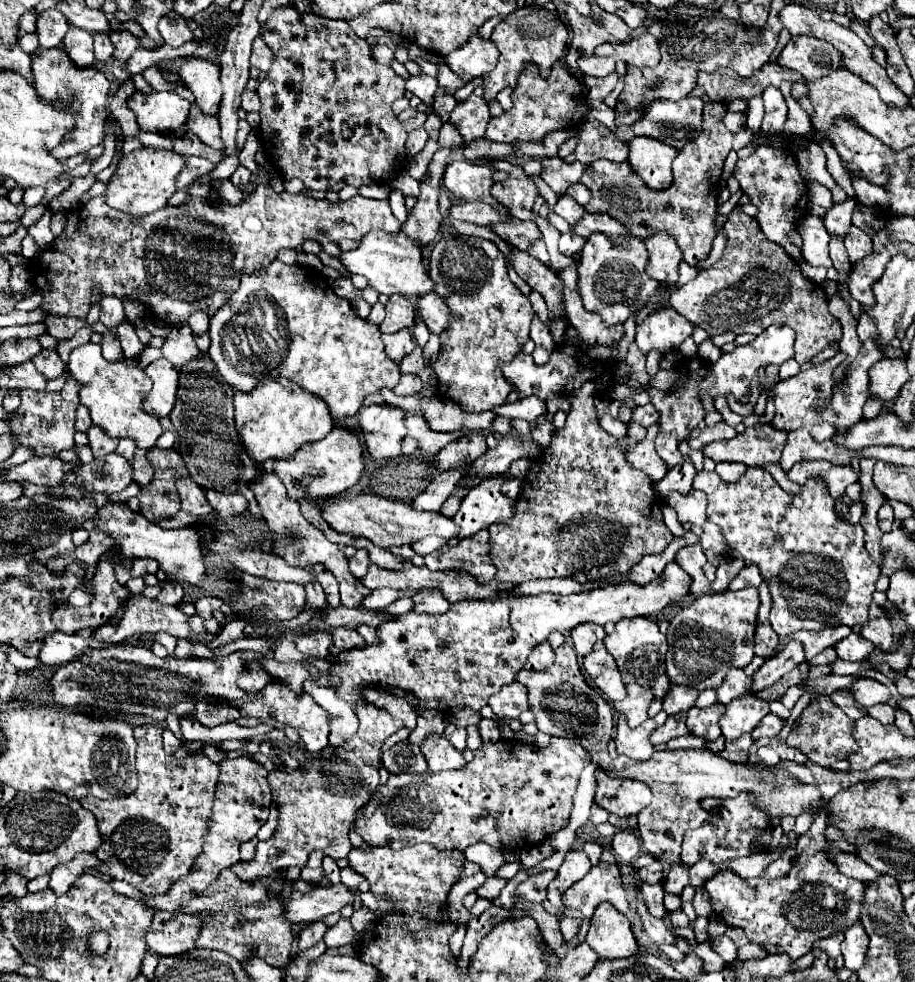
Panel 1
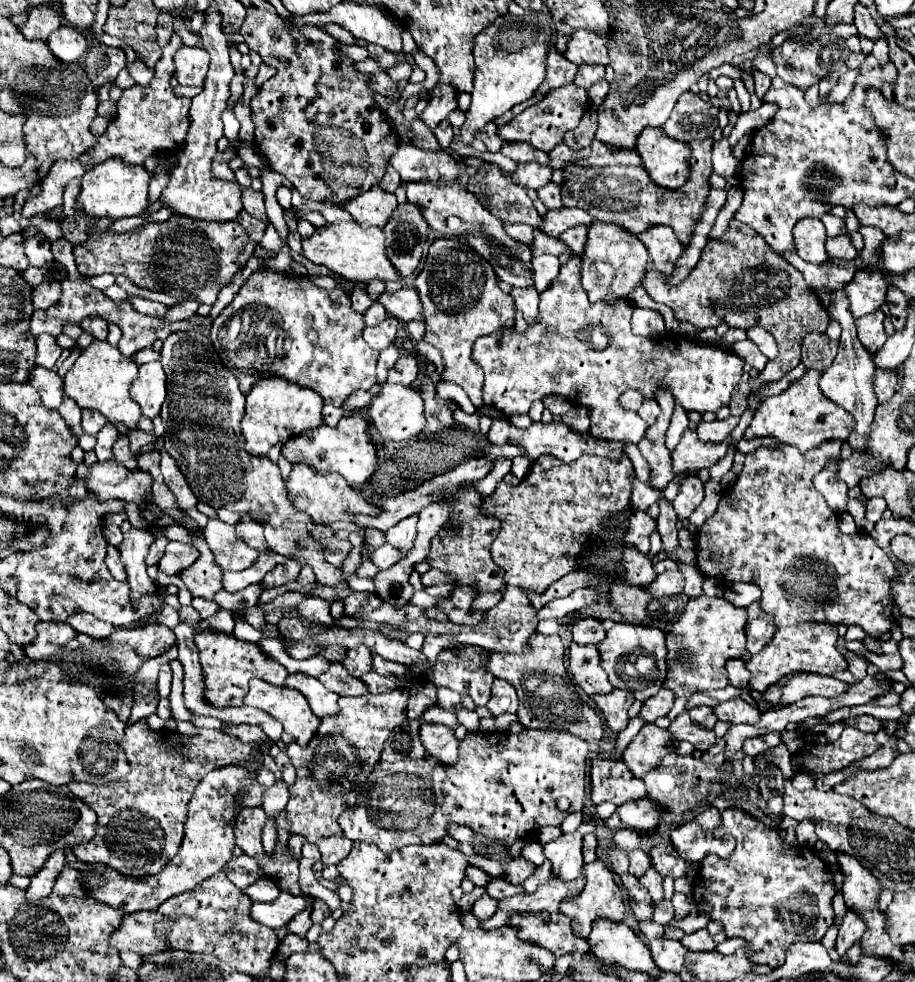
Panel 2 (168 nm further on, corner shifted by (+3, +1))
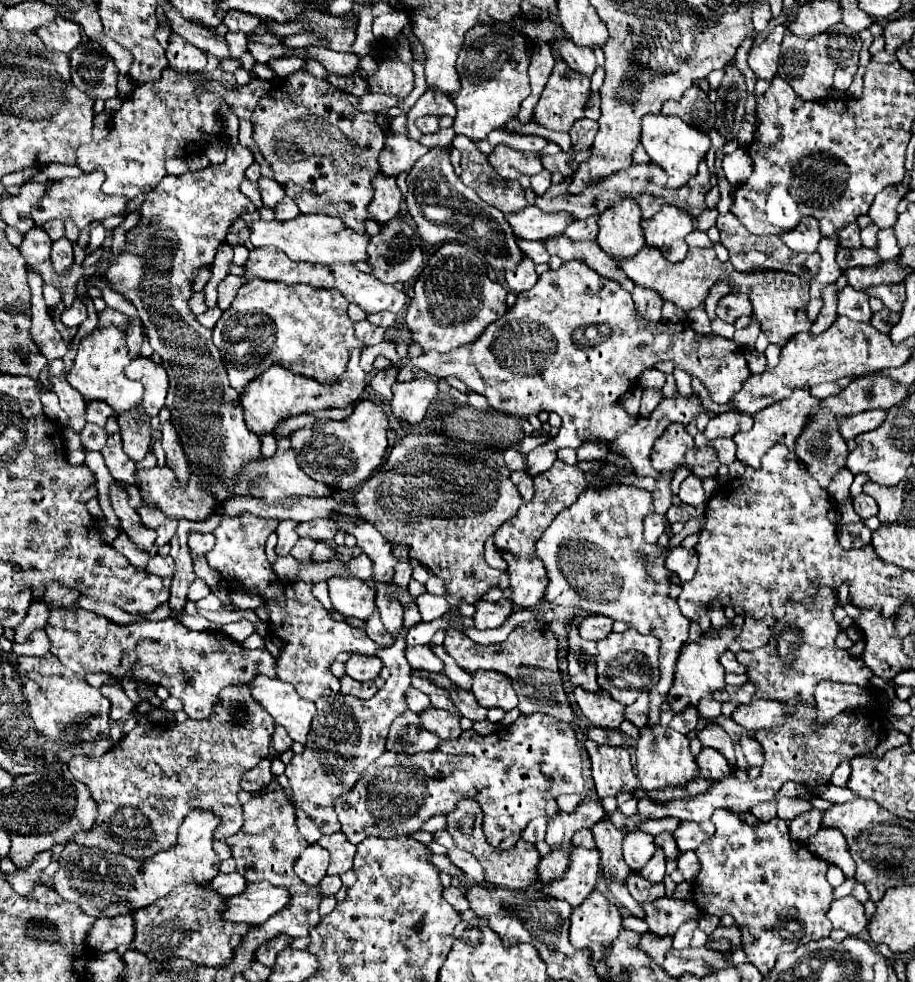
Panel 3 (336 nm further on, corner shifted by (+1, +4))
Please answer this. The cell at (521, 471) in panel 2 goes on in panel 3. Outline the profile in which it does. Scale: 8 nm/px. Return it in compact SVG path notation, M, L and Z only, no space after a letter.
M570 261L564 263L558 271L542 273L532 289L518 293L516 303L508 307L508 311L498 321L494 321L494 325L488 325L484 333L478 337L478 341L448 355L442 355L438 351L426 351L420 357L408 357L408 365L438 379L450 375L458 377L468 385L468 389L484 395L488 403L498 411L518 415L532 415L540 411L558 413L562 417L562 427L558 435L552 437L548 443L530 451L526 457L528 473L538 475L550 469L560 449L564 447L578 449L584 441L594 439L612 441L620 433L630 429L636 421L630 421L630 417L622 413L618 397L622 397L622 393L626 393L626 389L630 389L630 385L634 385L634 381L642 375L642 371L650 369L656 361L668 359L682 365L690 375L702 379L702 383L706 385L716 403L730 401L730 393L734 393L734 389L738 389L738 385L742 385L742 381L750 375L744 355L734 353L736 349L738 343L714 333L700 335L684 321L682 323L646 321L636 311L631 294L624 291L620 283L600 277L580 261Z

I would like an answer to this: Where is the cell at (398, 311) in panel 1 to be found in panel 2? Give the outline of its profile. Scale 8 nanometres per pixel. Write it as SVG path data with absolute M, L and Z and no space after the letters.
M386 316L384 322L380 322L378 326L364 330L364 340L374 350L382 350L396 338L396 332L398 332L398 320L394 316Z

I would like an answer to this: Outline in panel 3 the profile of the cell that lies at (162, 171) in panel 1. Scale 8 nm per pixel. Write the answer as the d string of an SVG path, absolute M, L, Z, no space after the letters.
M100 169L92 171L92 173L84 173L76 179L62 179L58 183L54 183L46 195L36 202L36 205L32 207L31 217L36 226L42 227L42 225L56 217L56 219L72 219L74 225L78 229L84 229L86 225L92 225L92 223L102 223L104 219L108 217L114 217L114 215L122 215L128 201L124 197L110 197L110 195L104 195L100 191L100 185L104 181L104 173Z

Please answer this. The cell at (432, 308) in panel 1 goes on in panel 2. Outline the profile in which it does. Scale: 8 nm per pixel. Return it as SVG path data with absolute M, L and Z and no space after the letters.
M402 288L394 294L382 292L378 302L386 308L386 312L394 314L394 318L402 322L412 322L412 320L424 322L424 310L422 310L422 302L416 288L406 288L406 290Z

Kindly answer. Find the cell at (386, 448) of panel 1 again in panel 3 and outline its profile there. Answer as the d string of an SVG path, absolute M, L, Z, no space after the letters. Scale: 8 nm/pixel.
M414 379L408 383L396 381L392 393L394 397L390 407L394 417L414 425L428 415L430 405L438 397L438 383L432 379Z

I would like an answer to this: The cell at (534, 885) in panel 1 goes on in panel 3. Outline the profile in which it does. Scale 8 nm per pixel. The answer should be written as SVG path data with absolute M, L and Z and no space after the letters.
M552 851L550 855L542 857L538 865L540 881L550 883L556 879L562 879L570 867L570 851Z

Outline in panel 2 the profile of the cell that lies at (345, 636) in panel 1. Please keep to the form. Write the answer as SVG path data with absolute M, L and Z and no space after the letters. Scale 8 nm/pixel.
M360 644L356 648L350 648L342 660L342 666L354 676L360 678L362 674L372 670L372 652L368 650L368 646Z

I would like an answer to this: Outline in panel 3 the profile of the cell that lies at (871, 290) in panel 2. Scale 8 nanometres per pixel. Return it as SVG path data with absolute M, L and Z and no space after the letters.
M850 285L840 291L840 301L838 301L838 315L844 315L852 321L864 321L868 323L872 317L872 311L868 307L868 293L866 291L856 291Z

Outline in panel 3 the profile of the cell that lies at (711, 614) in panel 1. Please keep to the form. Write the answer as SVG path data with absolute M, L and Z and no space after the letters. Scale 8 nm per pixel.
M710 629L708 633L704 633L700 637L700 641L690 641L684 645L680 657L678 657L678 665L676 665L676 677L674 677L674 685L668 693L668 703L672 707L674 713L682 713L686 707L696 707L698 701L704 697L704 695L710 695L712 691L718 691L722 689L726 683L724 683L724 669L722 665L718 665L718 657L726 651L726 645L732 643L736 639L736 633L738 629L724 629L722 633Z

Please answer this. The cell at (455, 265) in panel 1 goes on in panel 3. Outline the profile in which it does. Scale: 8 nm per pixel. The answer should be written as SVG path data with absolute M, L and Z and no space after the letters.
M446 243L442 245L428 261L428 265L422 269L420 277L414 283L414 299L408 305L406 311L406 325L412 333L414 343L418 343L424 351L438 351L438 353L450 353L462 345L468 345L478 339L478 335L486 329L486 325L494 323L502 313L506 313L506 289L486 275L486 265L482 259L482 253L468 245L458 243Z

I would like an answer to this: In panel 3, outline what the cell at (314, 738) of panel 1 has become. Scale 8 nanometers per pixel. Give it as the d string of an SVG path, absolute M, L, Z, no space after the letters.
M259 675L250 682L250 691L272 715L274 725L284 727L292 741L302 745L306 743L312 717L316 715L312 701L302 699L292 685L286 685L279 679L268 679L265 675Z

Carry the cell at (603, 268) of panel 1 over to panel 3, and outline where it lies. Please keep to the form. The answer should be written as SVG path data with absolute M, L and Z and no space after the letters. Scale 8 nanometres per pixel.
M632 199L612 203L598 221L598 245L612 257L634 257L644 247L640 207Z

